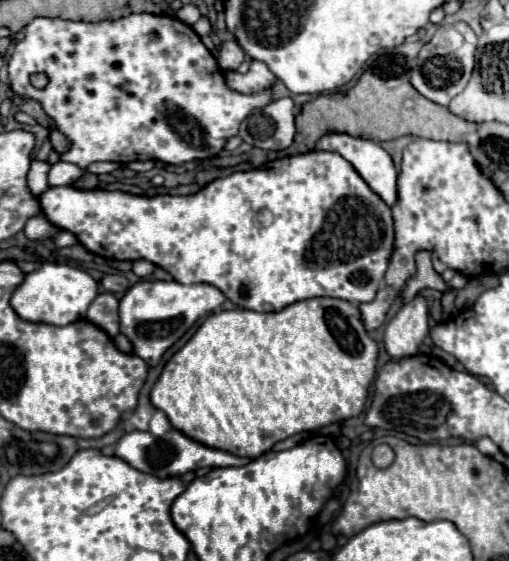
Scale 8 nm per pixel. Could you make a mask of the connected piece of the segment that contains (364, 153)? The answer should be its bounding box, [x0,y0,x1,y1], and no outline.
[313,134,397,204]

